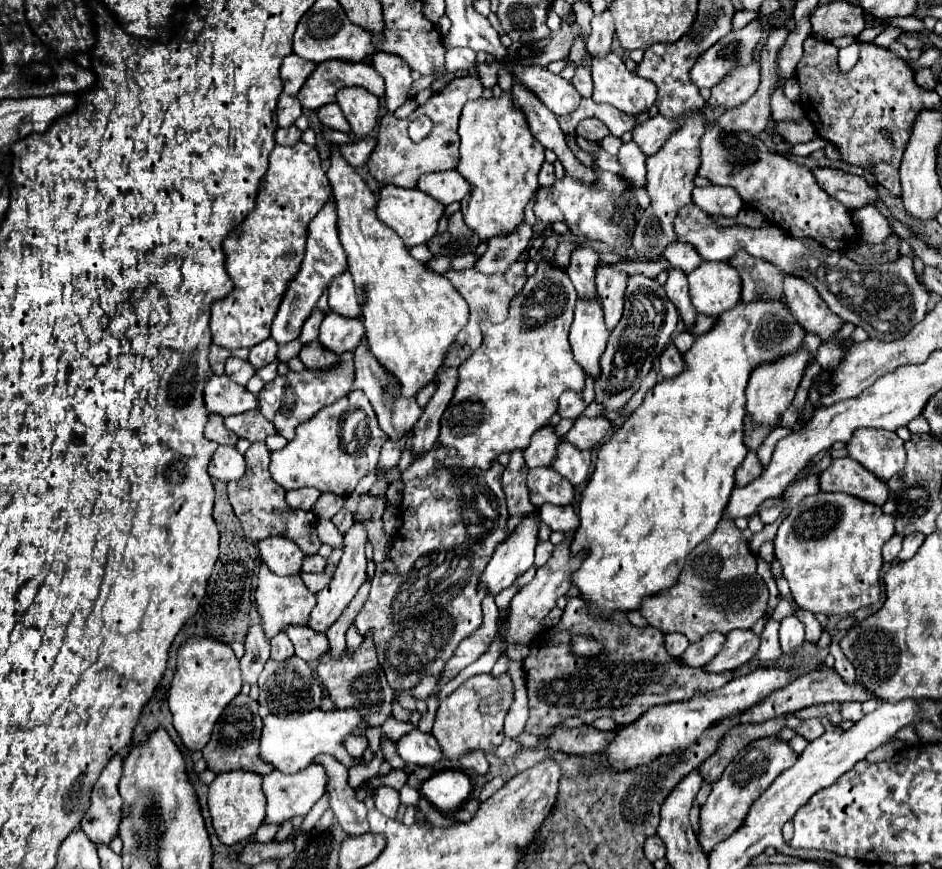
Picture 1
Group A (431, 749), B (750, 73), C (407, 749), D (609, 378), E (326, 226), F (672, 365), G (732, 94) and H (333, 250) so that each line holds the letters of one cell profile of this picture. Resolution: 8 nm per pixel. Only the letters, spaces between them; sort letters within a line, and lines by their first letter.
A C
B G
D
E H
F

